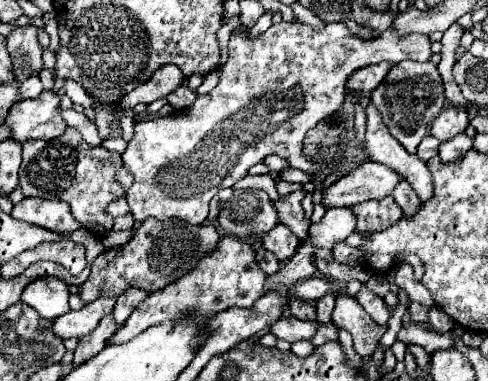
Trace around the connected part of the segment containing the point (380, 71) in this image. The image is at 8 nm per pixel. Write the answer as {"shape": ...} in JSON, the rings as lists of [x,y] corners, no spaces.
{"shape":[[[372,64],[372,66],[358,68],[356,72],[350,74],[350,78],[346,82],[346,88],[352,90],[352,92],[364,90],[364,94],[370,94],[384,80],[390,66],[392,64]]]}

